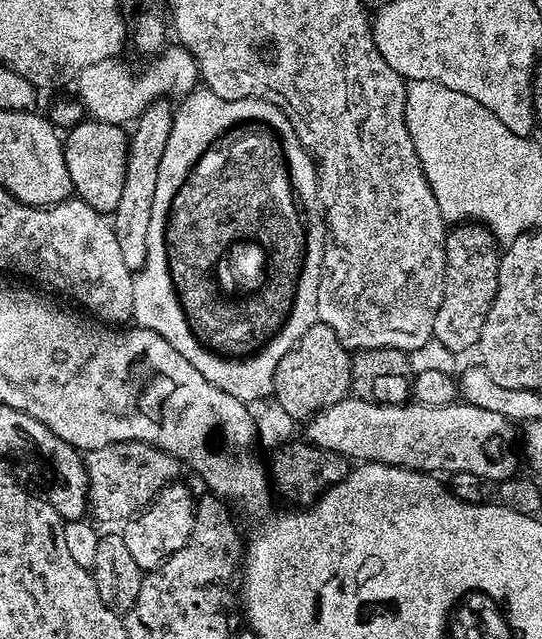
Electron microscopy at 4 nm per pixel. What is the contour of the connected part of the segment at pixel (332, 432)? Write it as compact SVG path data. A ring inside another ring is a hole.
M347 396L341 398L336 404L326 406L318 411L305 423L306 434L305 441L311 446L318 446L322 450L328 451L329 454L340 454L347 460L361 460L362 462L383 462L389 466L404 466L408 470L420 470L423 472L442 472L438 470L446 470L447 475L455 474L456 472L472 472L472 476L480 476L485 478L487 483L497 484L503 482L506 478L515 477L519 473L518 458L520 462L520 454L516 449L516 426L513 421L506 419L497 412L490 412L484 408L474 407L472 404L463 400L455 400L449 402L447 406L425 406L419 402L410 400L401 406L396 404L388 404L387 402L369 402L357 396Z

